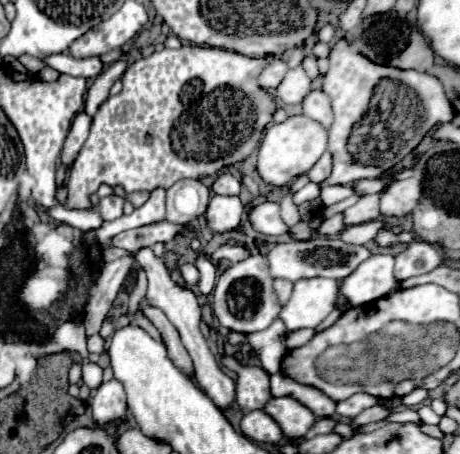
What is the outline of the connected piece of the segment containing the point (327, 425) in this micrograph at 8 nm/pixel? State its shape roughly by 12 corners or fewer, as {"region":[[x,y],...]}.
{"region":[[319,418],[305,438],[317,434],[331,434],[337,420]]}

